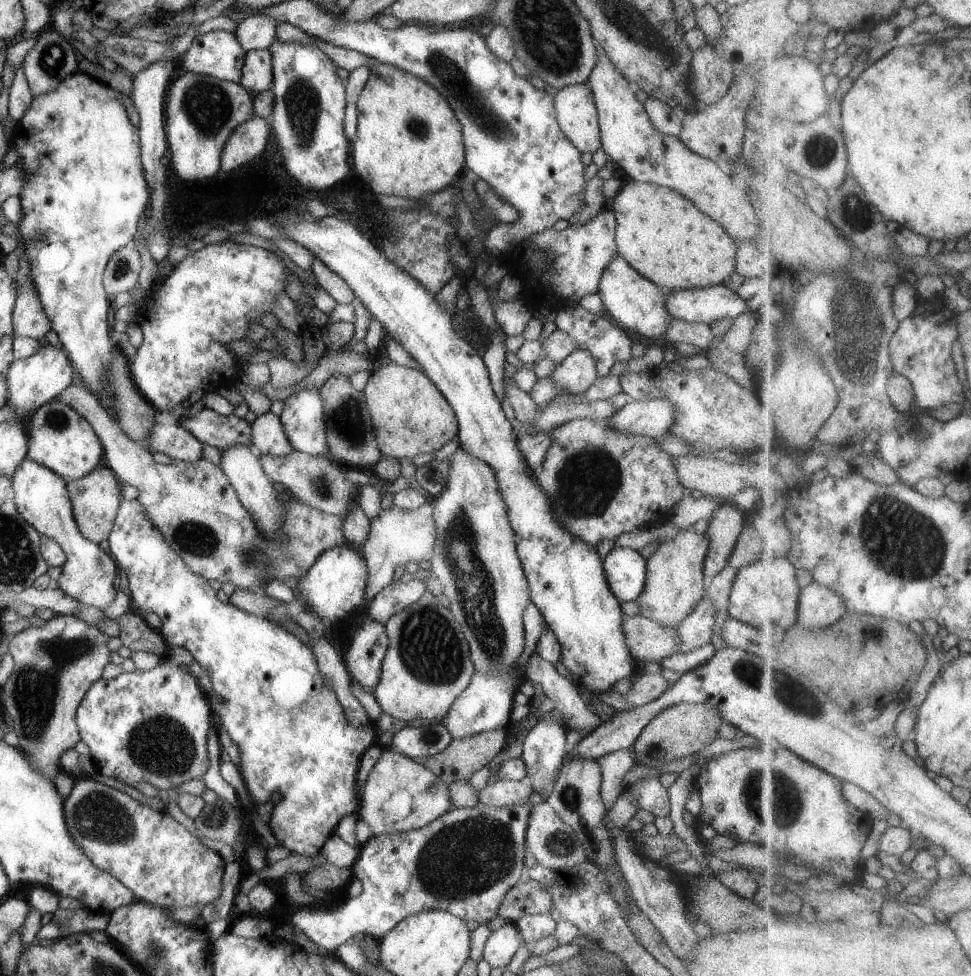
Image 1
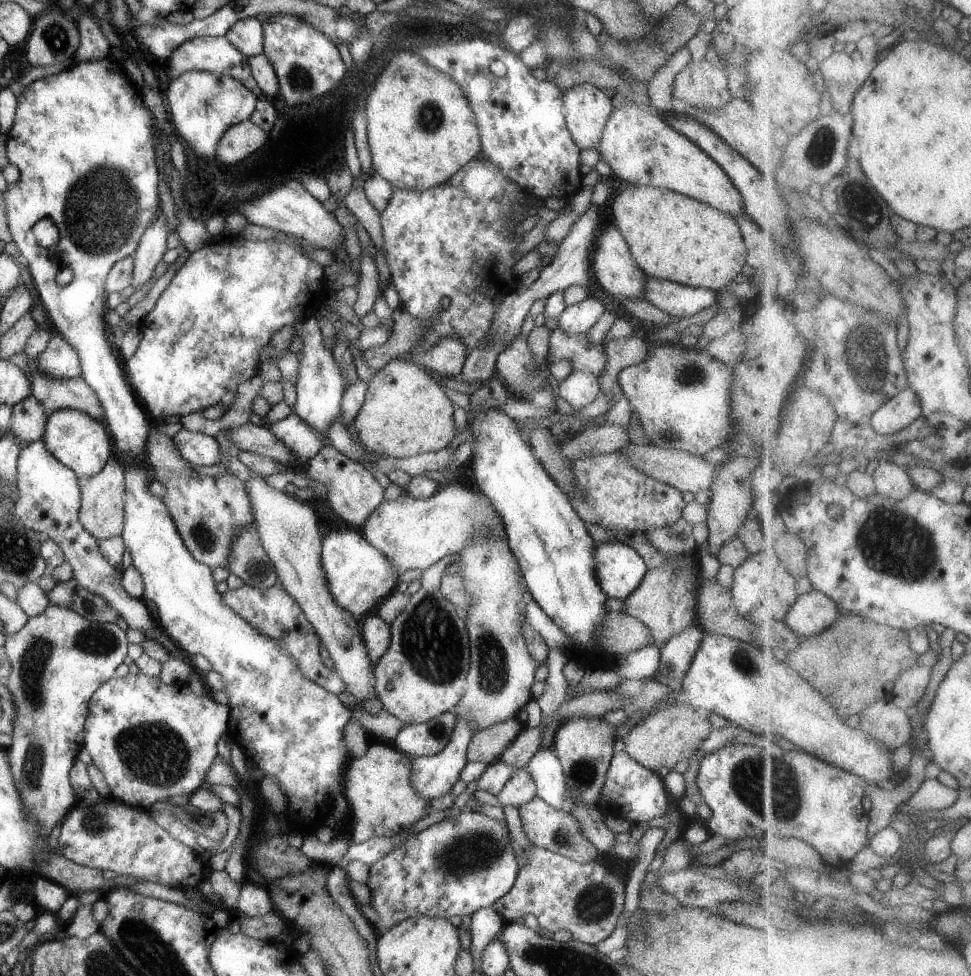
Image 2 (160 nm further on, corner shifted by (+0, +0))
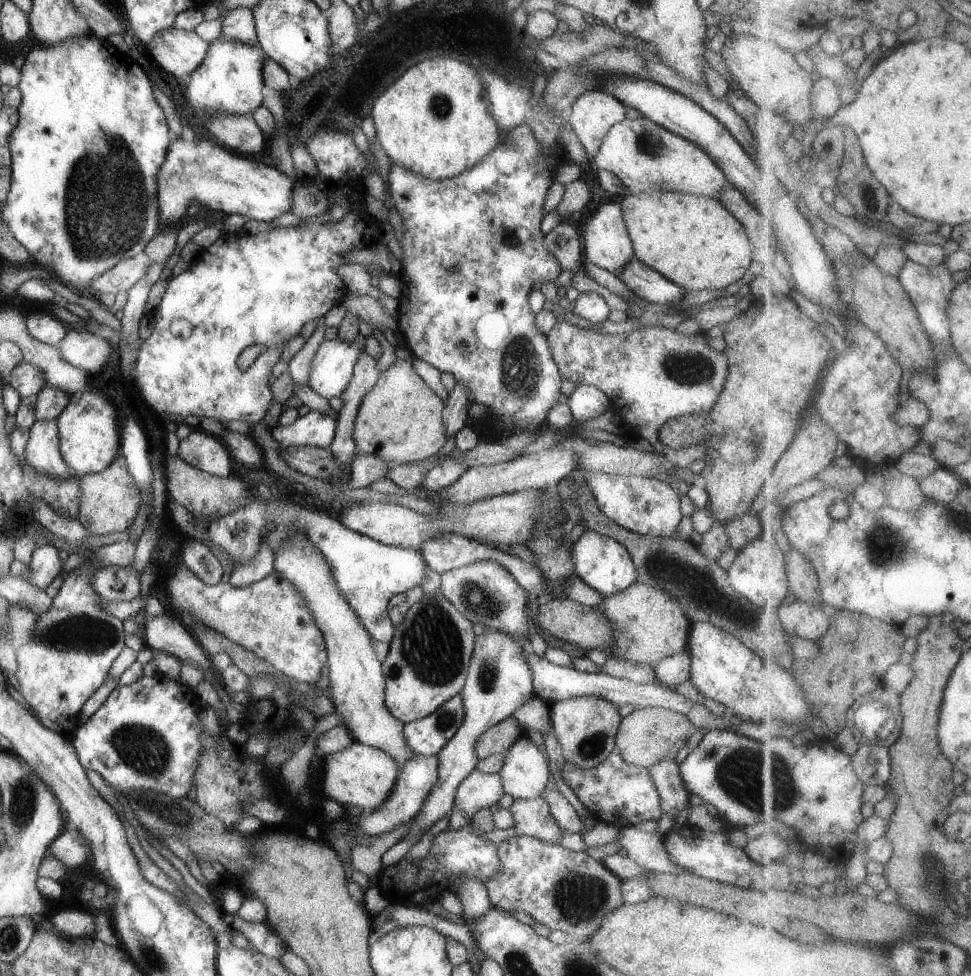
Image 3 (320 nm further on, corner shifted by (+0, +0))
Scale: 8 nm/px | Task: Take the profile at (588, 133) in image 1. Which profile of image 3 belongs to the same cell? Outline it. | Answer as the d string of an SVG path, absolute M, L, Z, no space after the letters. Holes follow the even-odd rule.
M592 89L582 92L566 115L568 128L593 158L608 130L626 119L626 106L601 89Z

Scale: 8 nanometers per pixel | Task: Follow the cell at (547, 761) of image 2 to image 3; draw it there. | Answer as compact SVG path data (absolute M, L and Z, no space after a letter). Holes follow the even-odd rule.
M546 786L546 789L542 792L542 798L546 800L556 824L560 824L560 830L564 830L570 835L580 834L583 831L582 822L577 812L558 788L552 789Z

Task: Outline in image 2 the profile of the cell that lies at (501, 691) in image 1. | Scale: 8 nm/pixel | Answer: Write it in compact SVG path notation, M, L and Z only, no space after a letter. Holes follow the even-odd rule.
M457 717L452 738L442 752L432 756L415 756L411 760L411 775L409 781L413 789L422 798L431 801L451 792L452 786L459 779L460 772L468 761L467 748L473 736L473 728L469 726L468 721Z

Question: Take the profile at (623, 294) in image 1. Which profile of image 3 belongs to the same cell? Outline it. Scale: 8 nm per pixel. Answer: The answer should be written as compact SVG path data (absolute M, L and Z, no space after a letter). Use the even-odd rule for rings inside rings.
M604 202L596 208L596 212L583 224L584 258L587 263L608 270L612 274L620 274L620 270L635 259L632 242L622 216L622 208L618 202Z

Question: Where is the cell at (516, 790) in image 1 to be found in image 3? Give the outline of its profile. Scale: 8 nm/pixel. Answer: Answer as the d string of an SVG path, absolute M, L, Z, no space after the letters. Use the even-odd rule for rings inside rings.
M527 734L510 746L504 766L498 773L502 778L503 793L516 799L533 799L546 789L550 772L546 754Z

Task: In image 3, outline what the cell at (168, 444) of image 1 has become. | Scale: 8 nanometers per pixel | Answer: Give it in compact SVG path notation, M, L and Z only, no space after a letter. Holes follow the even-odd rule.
M197 428L180 440L178 455L190 466L212 476L225 478L233 472L230 452L222 440Z

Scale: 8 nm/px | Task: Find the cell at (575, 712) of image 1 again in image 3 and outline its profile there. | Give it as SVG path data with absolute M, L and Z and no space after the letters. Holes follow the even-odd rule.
M478 560L461 568L442 572L440 578L442 596L469 622L530 640L526 612L529 595L506 567L492 560Z

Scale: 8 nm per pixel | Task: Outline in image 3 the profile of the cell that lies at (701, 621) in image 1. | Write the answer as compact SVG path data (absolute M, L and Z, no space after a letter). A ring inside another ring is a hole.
M685 649L662 660L654 668L654 673L661 685L674 688L692 679L690 675L691 664L691 653Z

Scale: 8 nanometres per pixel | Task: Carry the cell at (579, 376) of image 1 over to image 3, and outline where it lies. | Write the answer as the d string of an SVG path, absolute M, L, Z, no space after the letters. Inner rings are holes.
M578 384L568 396L568 409L576 422L586 422L602 416L611 408L608 396L591 385Z

